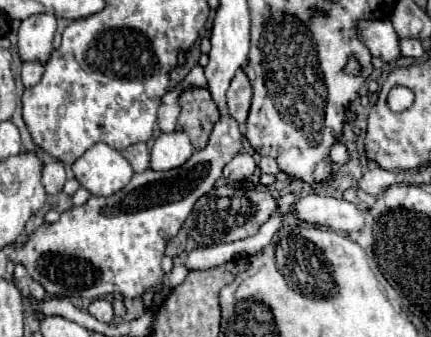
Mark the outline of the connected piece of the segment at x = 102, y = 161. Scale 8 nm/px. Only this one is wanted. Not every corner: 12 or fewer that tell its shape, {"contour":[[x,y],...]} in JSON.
{"contour":[[105,143],[71,169],[97,197],[121,191],[133,177],[127,159]]}

